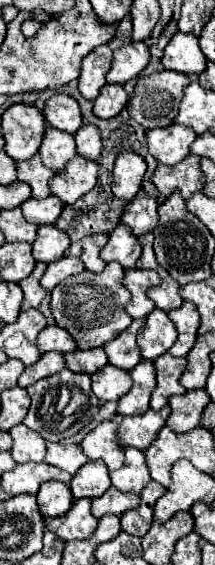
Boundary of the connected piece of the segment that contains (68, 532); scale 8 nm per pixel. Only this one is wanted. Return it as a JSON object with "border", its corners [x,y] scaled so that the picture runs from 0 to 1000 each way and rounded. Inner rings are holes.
{"border":[[[367,881],[340,888],[340,896],[312,910],[265,913],[265,917],[209,917],[200,920],[209,935],[237,938],[247,945],[265,945],[293,959],[414,952],[451,935],[451,917],[433,917],[414,899],[423,899],[423,885]]]}

